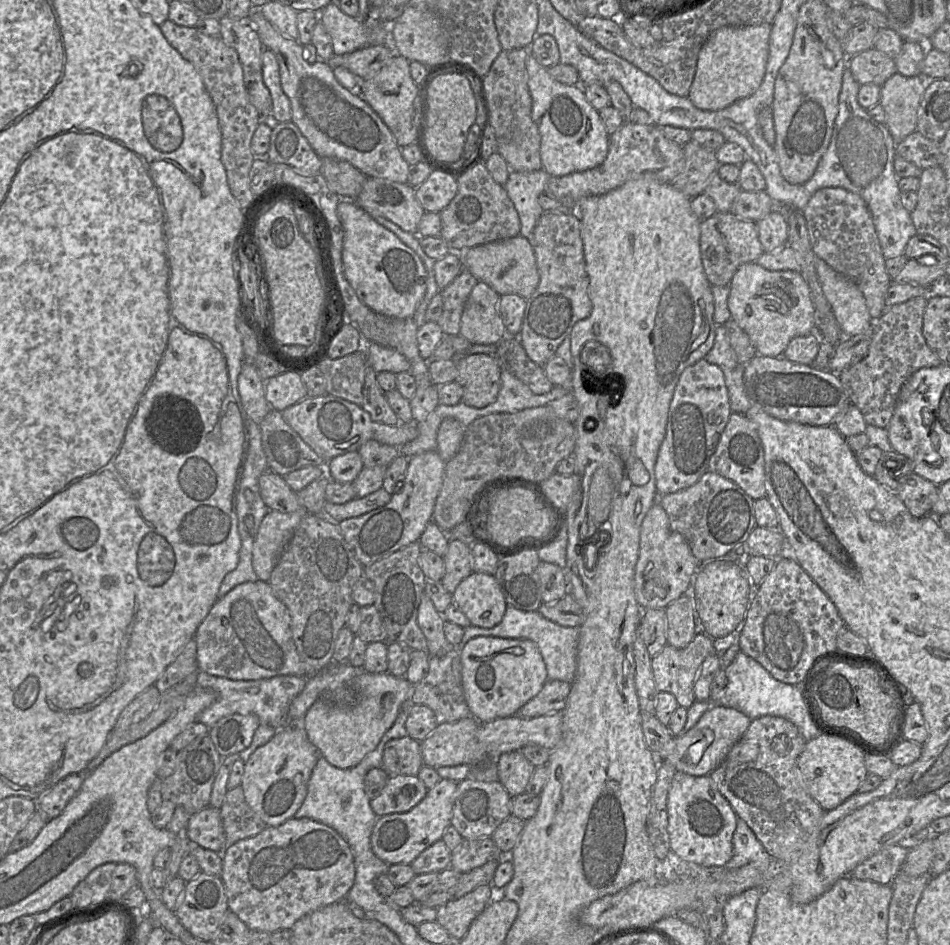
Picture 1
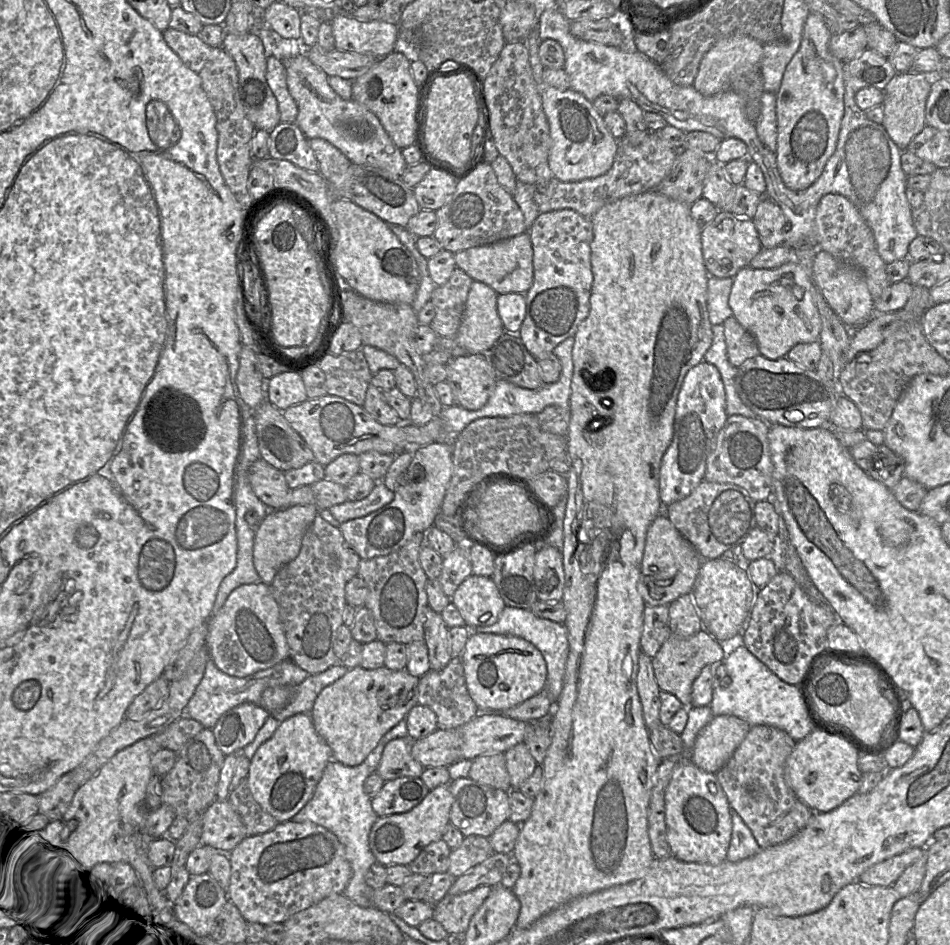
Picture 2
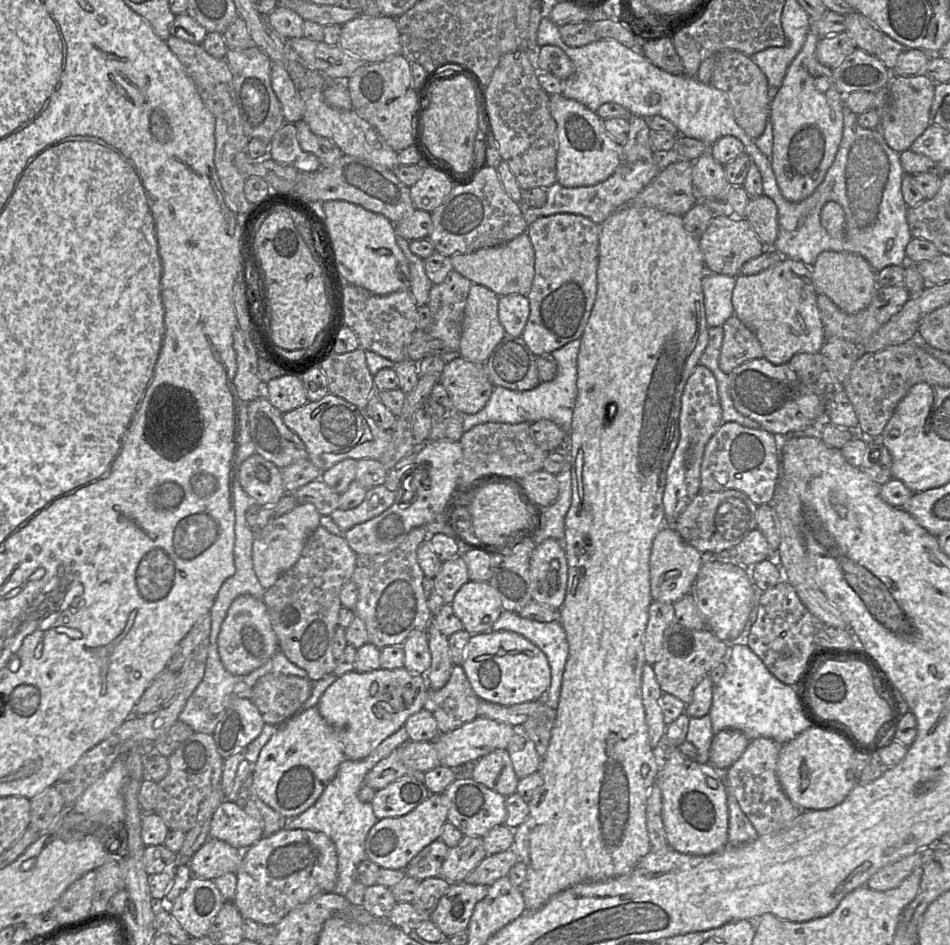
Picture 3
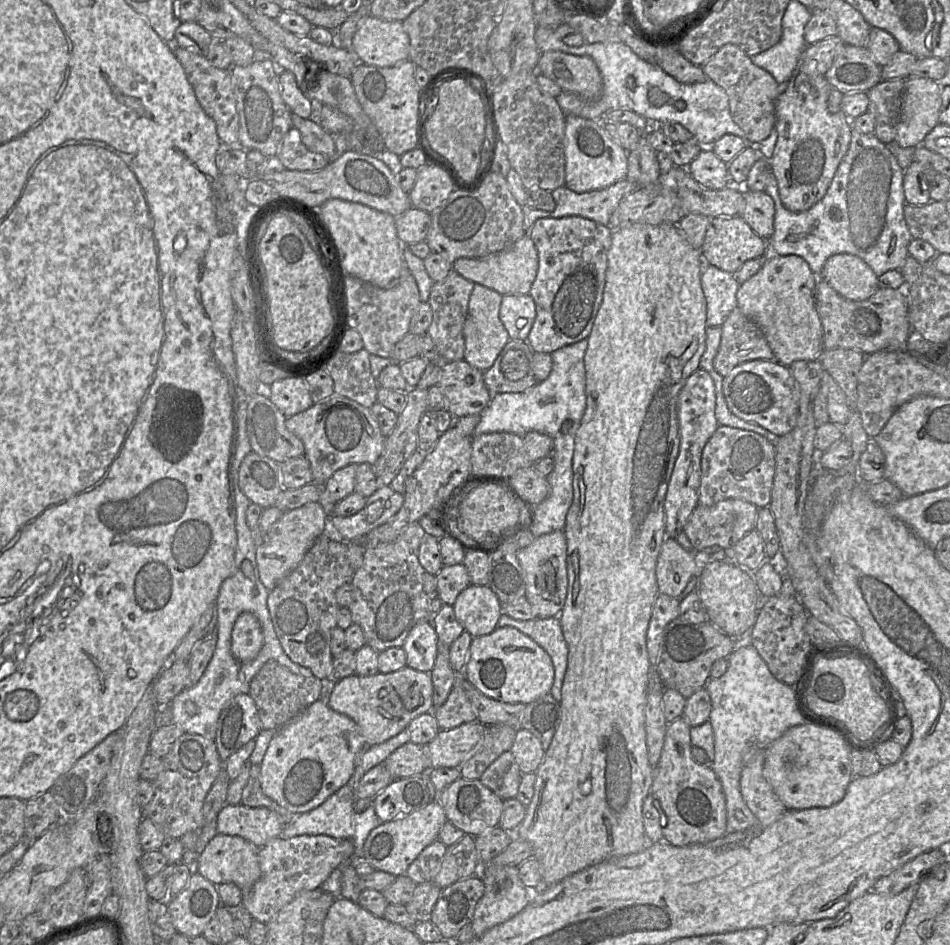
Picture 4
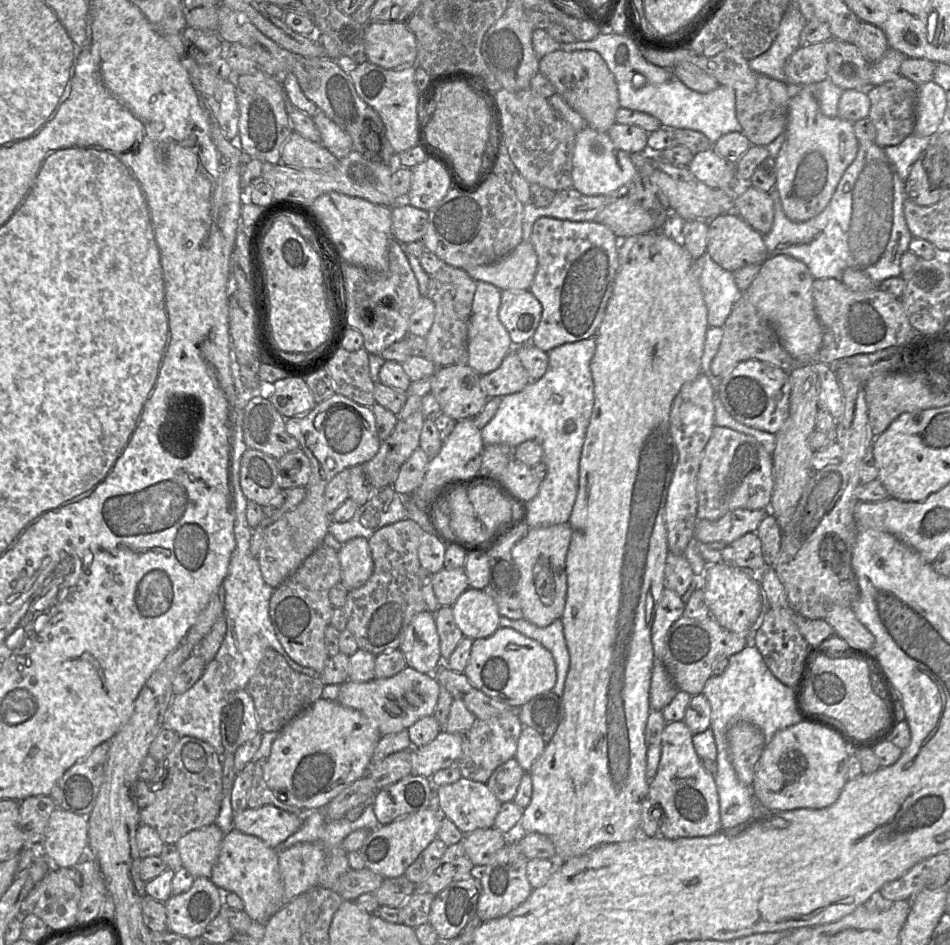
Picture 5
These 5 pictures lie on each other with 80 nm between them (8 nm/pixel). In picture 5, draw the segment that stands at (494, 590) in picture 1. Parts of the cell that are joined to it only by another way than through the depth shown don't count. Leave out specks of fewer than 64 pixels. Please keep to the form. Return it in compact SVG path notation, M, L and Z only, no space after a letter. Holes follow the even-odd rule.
M468 588L452 606L454 620L464 637L472 640L492 636L500 627L501 615L492 593Z

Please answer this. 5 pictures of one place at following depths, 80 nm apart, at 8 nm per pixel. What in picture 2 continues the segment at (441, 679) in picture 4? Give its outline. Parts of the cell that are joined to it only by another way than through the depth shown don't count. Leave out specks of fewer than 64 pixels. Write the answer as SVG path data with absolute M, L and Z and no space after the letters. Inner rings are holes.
M428 605L424 622L424 641L432 670L443 670L452 658L448 642L448 629L441 614L434 612Z

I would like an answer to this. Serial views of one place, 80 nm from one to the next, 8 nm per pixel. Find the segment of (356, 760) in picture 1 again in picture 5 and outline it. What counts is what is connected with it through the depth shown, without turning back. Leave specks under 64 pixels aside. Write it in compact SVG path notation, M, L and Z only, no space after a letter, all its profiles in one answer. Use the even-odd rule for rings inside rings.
M407 666L404 670L386 679L369 682L346 681L340 685L337 702L355 709L374 722L382 736L407 730L418 720L433 716L437 706L440 685L432 674L420 673Z

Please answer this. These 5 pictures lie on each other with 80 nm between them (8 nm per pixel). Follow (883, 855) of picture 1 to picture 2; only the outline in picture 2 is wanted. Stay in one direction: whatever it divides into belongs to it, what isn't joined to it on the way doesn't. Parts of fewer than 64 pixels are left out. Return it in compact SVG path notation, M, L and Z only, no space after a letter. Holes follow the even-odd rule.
M926 848L908 849L869 867L859 876L857 881L867 886L891 886L907 867L923 855L926 855Z

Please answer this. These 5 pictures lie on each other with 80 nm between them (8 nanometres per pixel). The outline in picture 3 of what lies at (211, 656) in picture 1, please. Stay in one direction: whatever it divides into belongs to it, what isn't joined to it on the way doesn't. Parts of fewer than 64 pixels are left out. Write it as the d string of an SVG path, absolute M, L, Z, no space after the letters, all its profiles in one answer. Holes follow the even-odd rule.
M240 595L232 602L221 624L217 648L224 667L234 675L247 675L269 661L279 650L279 642L263 600Z

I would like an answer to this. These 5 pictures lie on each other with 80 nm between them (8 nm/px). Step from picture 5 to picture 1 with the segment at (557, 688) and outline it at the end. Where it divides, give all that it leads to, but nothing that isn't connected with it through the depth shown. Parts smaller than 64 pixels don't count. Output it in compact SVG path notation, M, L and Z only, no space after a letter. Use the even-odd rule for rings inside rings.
M507 605L503 619L497 626L487 629L470 625L464 629L461 643L453 647L458 648L461 652L470 639L478 636L531 640L538 646L546 664L548 680L572 683L575 677L579 643L579 628L577 627L561 626L546 619L538 611L522 611Z

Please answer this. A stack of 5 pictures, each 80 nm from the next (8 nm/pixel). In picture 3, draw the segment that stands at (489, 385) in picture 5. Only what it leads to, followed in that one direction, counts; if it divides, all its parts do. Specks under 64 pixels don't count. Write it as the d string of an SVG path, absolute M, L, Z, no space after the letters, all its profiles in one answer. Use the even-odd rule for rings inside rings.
M506 333L485 362L485 369L494 386L511 390L532 390L541 382L536 356L521 336Z

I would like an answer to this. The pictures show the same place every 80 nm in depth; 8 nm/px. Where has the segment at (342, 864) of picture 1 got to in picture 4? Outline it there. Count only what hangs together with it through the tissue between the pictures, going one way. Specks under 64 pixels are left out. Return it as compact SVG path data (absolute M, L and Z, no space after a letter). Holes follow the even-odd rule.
M328 835L275 837L259 849L261 876L249 890L244 890L241 906L254 920L267 924L300 891L321 888L331 872L343 862L349 861L353 854L354 844L350 839L338 839Z

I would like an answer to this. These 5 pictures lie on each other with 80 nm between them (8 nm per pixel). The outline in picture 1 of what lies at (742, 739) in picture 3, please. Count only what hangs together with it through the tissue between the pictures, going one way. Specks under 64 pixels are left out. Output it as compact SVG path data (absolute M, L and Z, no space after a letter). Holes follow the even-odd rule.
M714 704L701 716L695 726L675 737L675 749L662 762L669 762L677 771L692 776L709 775L725 760L751 721L752 719L737 709Z

